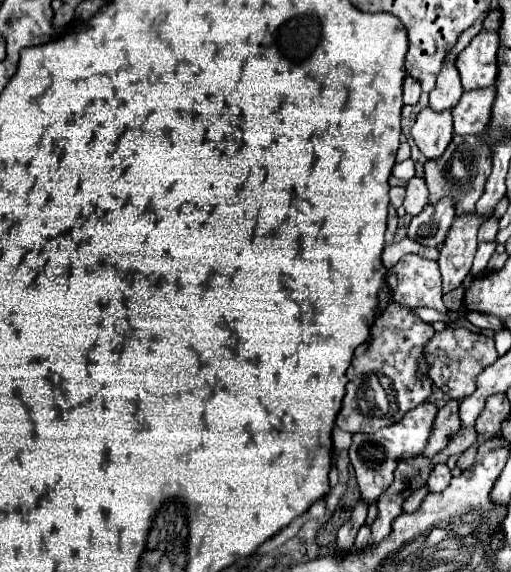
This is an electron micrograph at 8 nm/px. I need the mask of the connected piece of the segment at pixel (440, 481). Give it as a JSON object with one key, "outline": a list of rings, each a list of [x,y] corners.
{"outline":[[[439,463],[431,471],[427,487],[429,491],[443,491],[449,485],[449,481],[451,481],[451,469],[445,463]]]}

